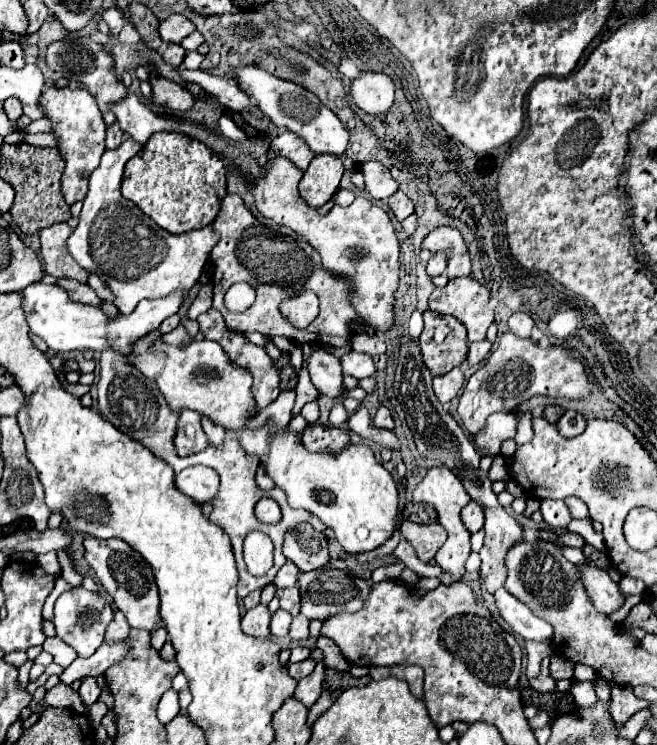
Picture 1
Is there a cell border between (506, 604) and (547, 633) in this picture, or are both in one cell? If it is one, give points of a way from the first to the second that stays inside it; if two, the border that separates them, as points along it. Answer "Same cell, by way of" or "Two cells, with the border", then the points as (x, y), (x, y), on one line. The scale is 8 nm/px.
Same cell, by way of (521, 628)

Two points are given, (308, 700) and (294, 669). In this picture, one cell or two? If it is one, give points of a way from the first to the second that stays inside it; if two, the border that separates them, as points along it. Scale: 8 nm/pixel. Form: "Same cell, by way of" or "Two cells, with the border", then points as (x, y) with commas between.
Two cells, with the border (298, 681), (302, 680), (303, 678), (306, 678), (307, 676), (310, 676), (315, 671), (316, 664)

